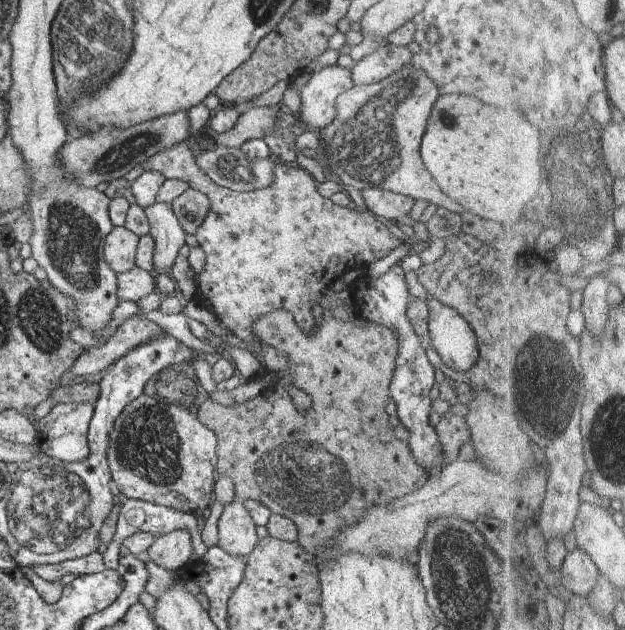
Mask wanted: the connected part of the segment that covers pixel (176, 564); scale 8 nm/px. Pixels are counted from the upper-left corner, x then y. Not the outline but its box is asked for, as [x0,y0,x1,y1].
[147,529,193,572]

